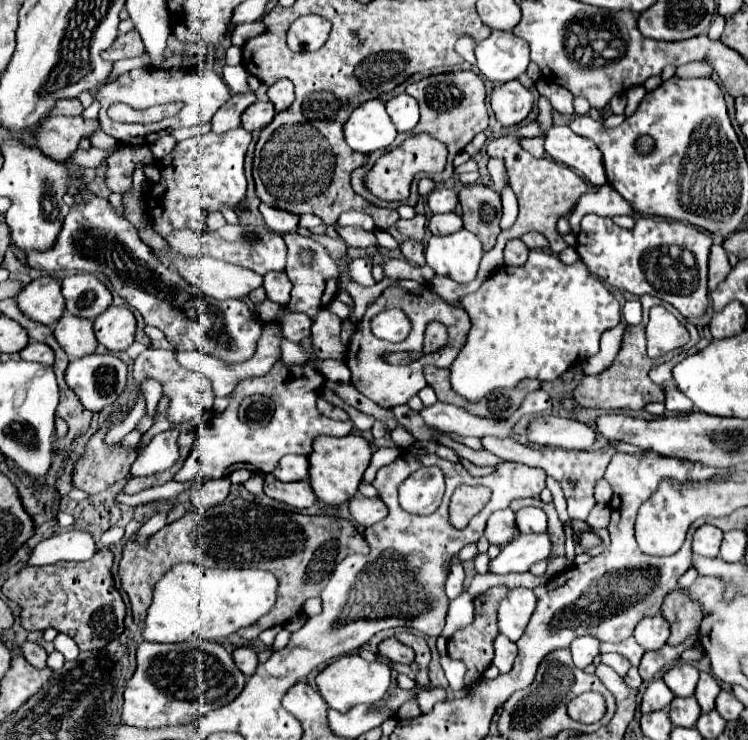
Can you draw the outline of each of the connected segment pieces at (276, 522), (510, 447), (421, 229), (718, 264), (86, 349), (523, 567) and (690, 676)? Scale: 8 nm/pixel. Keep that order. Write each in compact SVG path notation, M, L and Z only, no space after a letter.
M243 498L225 500L207 512L187 512L183 518L155 532L145 544L137 542L137 532L123 546L119 574L129 594L135 622L143 622L151 606L153 586L177 562L197 562L207 568L265 568L279 578L277 604L259 618L259 622L239 630L239 636L257 640L267 628L287 624L303 614L303 604L321 594L333 566L347 554L367 554L367 540L355 530L353 522L339 516L305 516L301 512L285 512Z
M485 436L481 438L485 450L505 458L505 460L511 460L511 462L521 462L521 464L527 464L527 466L539 466L543 468L549 476L553 476L561 488L563 488L563 494L565 494L565 500L567 500L567 508L569 508L569 516L575 518L575 520L587 520L589 512L593 510L595 506L595 498L593 498L593 486L599 478L603 478L603 472L613 456L613 450L607 450L607 452L599 452L599 450L593 450L593 452L575 452L575 450L555 450L555 448L527 448L519 442L515 442L513 438L495 438L495 436Z
M417 214L411 220L399 220L389 232L397 242L403 242L407 238L415 238L421 242L423 234L425 234L425 222L427 222L427 218L423 214Z
M721 244L711 246L711 256L709 256L709 290L713 292L721 280L731 272L731 264L727 260L727 252Z
M67 312L55 322L53 334L57 342L61 344L61 348L67 352L69 360L93 354L97 348L97 338L93 334L93 322L75 318L73 314L67 314Z
M547 532L541 534L521 534L517 540L503 546L501 554L491 560L493 574L509 572L529 572L535 562L549 560L553 542Z
M679 662L663 674L663 680L671 688L671 692L675 696L683 696L683 698L693 696L697 678L699 678L699 670L695 666L691 666L689 662Z

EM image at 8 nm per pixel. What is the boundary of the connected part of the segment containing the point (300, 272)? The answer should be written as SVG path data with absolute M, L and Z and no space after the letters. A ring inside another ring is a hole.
M289 232L283 236L285 244L287 244L287 266L285 272L289 276L289 280L293 280L293 290L291 290L291 300L287 304L289 310L297 310L297 312L305 312L305 314L317 314L323 308L323 296L327 292L327 288L331 288L331 294L327 294L327 302L331 302L331 298L337 294L339 290L339 266L337 262L329 256L327 248L323 244L319 244L315 238L311 236L301 236L297 232ZM303 248L309 248L315 252L315 264L311 268L305 268L299 262L299 252Z

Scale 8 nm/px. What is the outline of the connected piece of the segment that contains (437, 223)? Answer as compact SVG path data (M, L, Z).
M451 212L451 214L435 214L431 220L429 220L429 230L433 232L433 236L447 236L447 234L453 234L457 230L463 228L463 222L461 222L461 216Z

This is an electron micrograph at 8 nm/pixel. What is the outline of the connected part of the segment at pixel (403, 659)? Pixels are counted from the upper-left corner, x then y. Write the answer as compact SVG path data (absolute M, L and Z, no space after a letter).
M397 638L383 640L379 644L379 652L383 656L387 656L391 662L399 662L399 664L407 664L407 666L411 666L415 662L415 652L409 646L401 644Z

